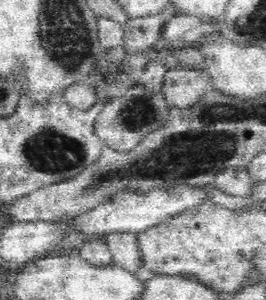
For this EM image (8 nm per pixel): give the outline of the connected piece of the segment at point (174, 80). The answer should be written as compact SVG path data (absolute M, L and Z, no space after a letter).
M176 67L163 74L162 93L170 107L194 104L208 89L212 89L212 82L204 70Z

